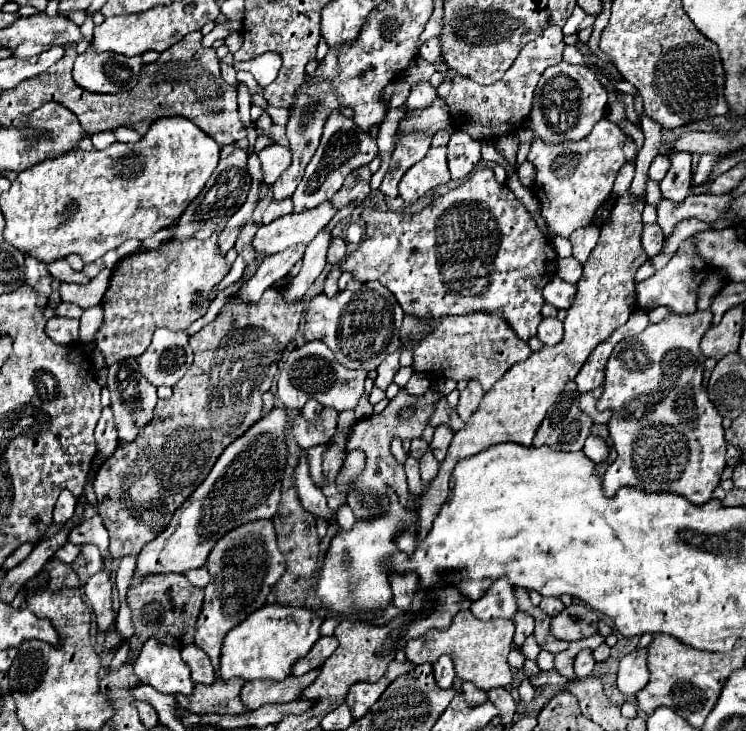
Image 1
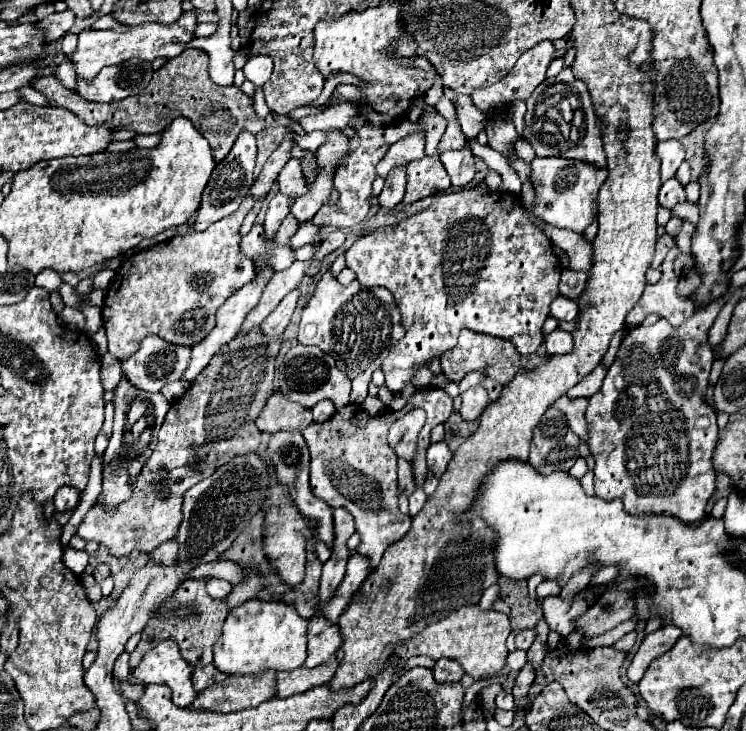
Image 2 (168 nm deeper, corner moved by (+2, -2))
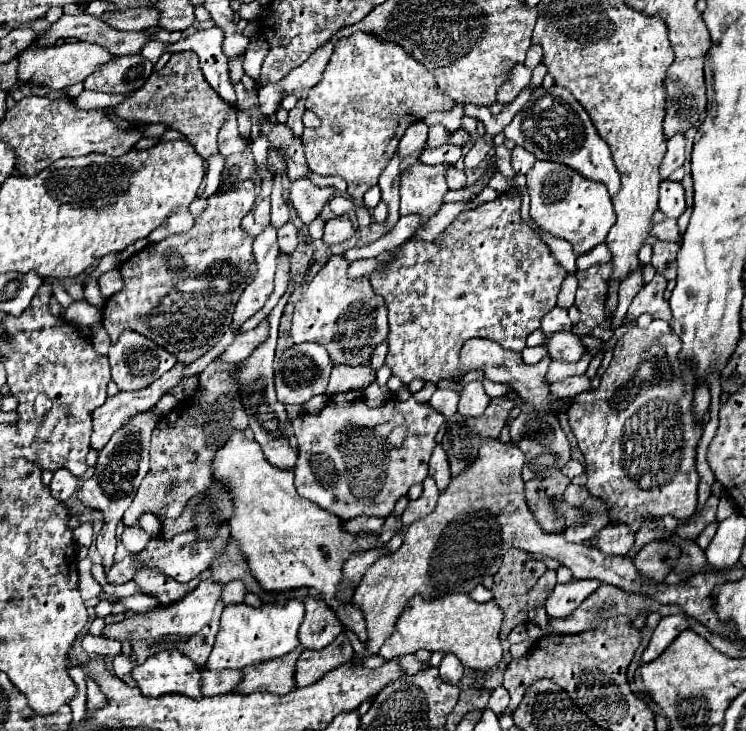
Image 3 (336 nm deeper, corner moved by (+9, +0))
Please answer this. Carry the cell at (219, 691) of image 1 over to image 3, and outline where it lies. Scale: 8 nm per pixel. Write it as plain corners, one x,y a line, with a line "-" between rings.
297,646
293,654
285,654
285,658
275,658
273,662
255,662
253,666
245,666
243,680
235,686
237,694
251,692
269,692
269,694
289,694
293,688
293,662
297,662
297,654
303,650

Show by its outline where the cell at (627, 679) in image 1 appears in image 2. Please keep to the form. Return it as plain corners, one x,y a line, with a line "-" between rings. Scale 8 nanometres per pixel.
664,624
662,628
658,628
656,632
648,634
642,642
642,646
638,648
636,656
632,658
630,662
630,668
628,668
628,678
630,682
640,682
640,678
644,676
646,668
650,666
652,660
656,660
658,656
662,656
664,652
668,652
676,640
682,636
680,628
676,628
674,624

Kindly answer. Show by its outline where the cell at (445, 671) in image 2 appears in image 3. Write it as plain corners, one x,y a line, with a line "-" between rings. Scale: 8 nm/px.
445,654
445,658
441,660
441,666
439,666
439,676
447,684
459,684
459,680
463,676
463,666
455,654

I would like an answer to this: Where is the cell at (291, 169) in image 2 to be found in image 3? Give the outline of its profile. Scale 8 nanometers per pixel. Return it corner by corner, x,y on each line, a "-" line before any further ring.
299,178
289,184
289,200
299,210
297,214
303,220
303,224
311,224
319,216
323,204
333,194
335,194
335,188
313,186
307,178

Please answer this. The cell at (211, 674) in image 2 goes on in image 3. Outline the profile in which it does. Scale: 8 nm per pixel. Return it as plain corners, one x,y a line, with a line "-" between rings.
201,670
201,696
217,696
217,694
229,694
237,682
241,680
241,670

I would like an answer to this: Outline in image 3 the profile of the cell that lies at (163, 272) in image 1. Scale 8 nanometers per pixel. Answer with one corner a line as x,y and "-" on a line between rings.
251,180
237,182
231,194
213,194
209,204
195,220
193,230
185,234
173,234
157,244
147,244
141,252
131,256
119,266
123,288
105,300
103,306
103,328
111,336
111,344
119,340
125,330
135,330
145,338
151,338
181,362
193,362
211,350
223,332
231,326
233,306
241,290
251,282
255,262
253,262
253,238
241,230
241,218
251,210
255,202
255,184

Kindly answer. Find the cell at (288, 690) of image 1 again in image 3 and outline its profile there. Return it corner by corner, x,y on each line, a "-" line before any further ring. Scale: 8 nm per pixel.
341,632
341,636
337,636
329,646
325,646
325,650
317,654
313,654
311,650
303,650
295,664
295,686
303,688
313,684
319,678
323,678
327,672
349,662
351,658
353,658
353,648
345,632

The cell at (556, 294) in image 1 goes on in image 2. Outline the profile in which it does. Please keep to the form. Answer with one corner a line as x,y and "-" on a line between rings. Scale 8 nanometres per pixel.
558,296
554,302
552,302
552,312
550,312
552,318
556,318
558,322
566,320
566,322
574,322
576,316
578,316
578,304
570,298
564,298
564,296

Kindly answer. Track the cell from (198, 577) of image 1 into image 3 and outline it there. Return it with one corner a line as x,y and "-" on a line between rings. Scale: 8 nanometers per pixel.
227,582
223,584
223,592
221,592
221,600
223,604
231,604
231,602
243,602
245,596
245,586
241,582

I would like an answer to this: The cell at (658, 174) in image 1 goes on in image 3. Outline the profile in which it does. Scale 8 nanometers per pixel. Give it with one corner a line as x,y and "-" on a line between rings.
677,134
671,140
667,140
667,152
665,152
665,158
663,158
661,168
659,168
661,178
663,180
669,178
669,174
675,168
683,166
683,162
685,162
685,138
683,138
683,134

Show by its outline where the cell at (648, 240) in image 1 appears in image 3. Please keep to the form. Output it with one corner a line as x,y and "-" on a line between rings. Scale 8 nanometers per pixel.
657,240
657,242
653,244
651,266
655,268
657,274
662,274
668,281
675,280
677,276
677,252
679,252
679,242

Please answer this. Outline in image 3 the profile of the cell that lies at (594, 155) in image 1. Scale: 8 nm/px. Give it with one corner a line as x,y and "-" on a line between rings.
541,160
533,164
525,178
531,196
531,218
537,222
539,228
549,232
551,236
571,242
577,256
605,242
605,236
615,222
615,214
611,206
611,196
601,182
593,182
581,176
565,164

